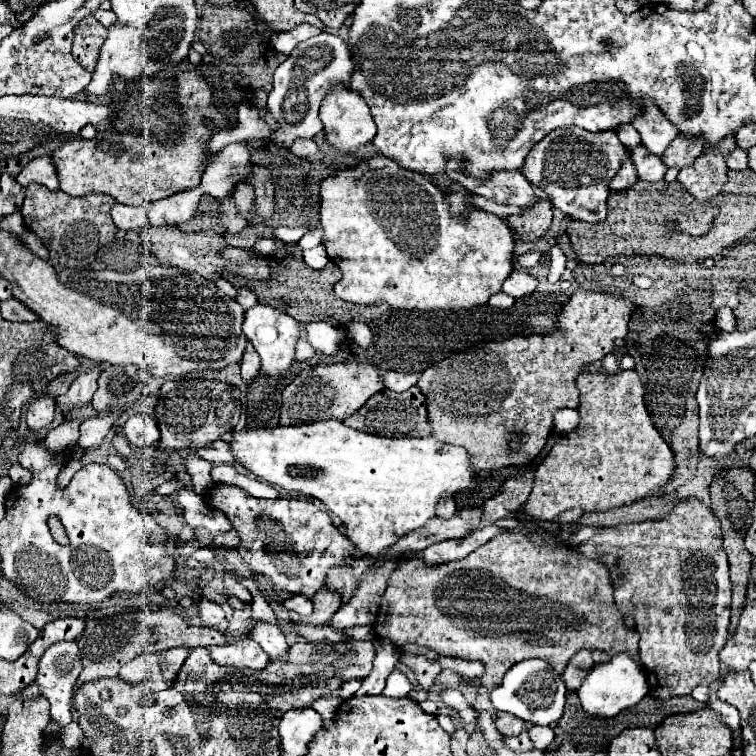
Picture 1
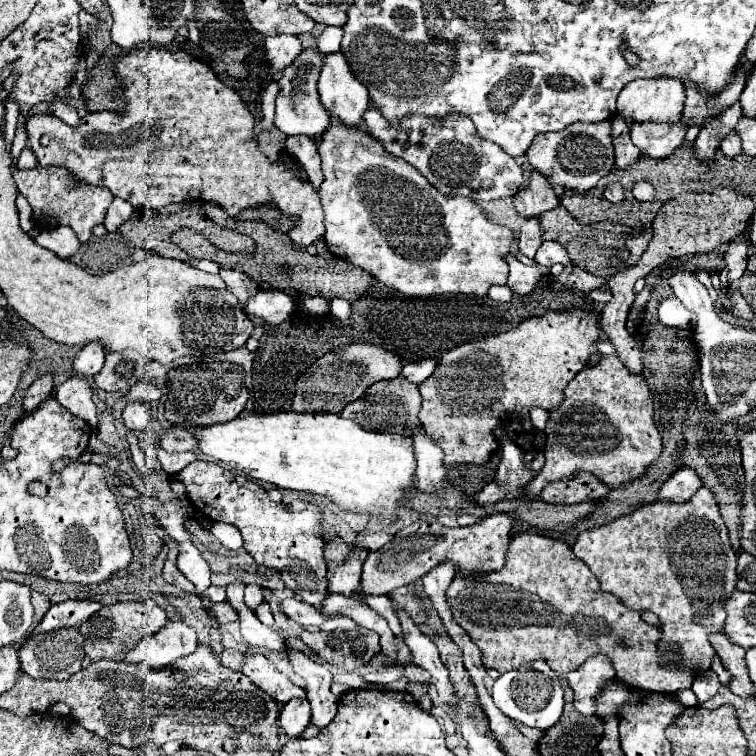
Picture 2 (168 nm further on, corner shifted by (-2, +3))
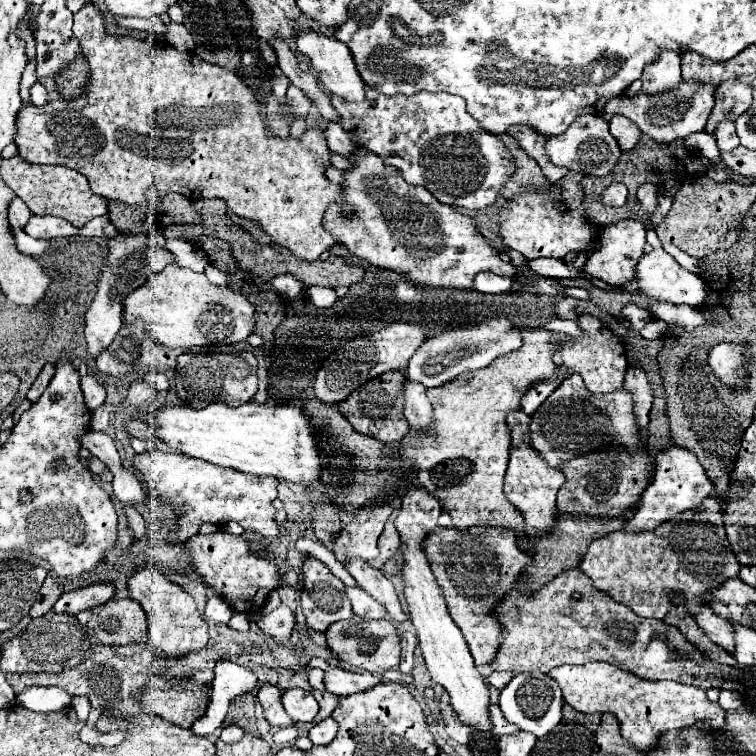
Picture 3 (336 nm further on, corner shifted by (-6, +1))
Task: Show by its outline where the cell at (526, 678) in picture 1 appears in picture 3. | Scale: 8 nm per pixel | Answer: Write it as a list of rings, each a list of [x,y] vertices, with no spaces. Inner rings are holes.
[[[532,671],[532,673],[518,673],[516,677],[512,677],[512,681],[500,691],[498,705],[510,723],[518,725],[522,731],[534,733],[536,737],[544,737],[560,723],[564,699],[558,683],[548,673]]]

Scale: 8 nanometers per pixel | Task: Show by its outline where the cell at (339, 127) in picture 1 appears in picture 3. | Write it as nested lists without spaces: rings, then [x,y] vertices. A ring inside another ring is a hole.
[[[308,31],[308,33],[298,33],[298,37],[296,37],[296,49],[310,59],[310,63],[312,63],[318,79],[322,81],[322,85],[332,95],[336,95],[336,97],[340,97],[340,99],[344,99],[348,103],[360,103],[360,101],[364,101],[364,97],[366,97],[366,89],[364,87],[366,85],[364,85],[362,77],[358,75],[356,67],[354,67],[354,59],[352,59],[350,49],[342,41],[338,41],[336,37],[328,37],[328,35],[316,33],[316,31]]]

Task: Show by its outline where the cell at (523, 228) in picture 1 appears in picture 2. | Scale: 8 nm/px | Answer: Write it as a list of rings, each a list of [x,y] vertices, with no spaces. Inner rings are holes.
[[[532,171],[528,175],[526,185],[514,195],[514,207],[522,217],[542,215],[544,211],[550,211],[558,205],[560,205],[560,199],[556,197],[546,177],[540,175],[538,171]]]

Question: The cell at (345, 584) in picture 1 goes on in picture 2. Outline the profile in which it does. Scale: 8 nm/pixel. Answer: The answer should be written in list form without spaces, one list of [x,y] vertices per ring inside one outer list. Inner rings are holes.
[[[326,539],[326,545],[324,545],[324,555],[326,555],[326,561],[332,563],[332,561],[344,561],[348,555],[350,555],[350,547],[342,541],[342,539]]]

